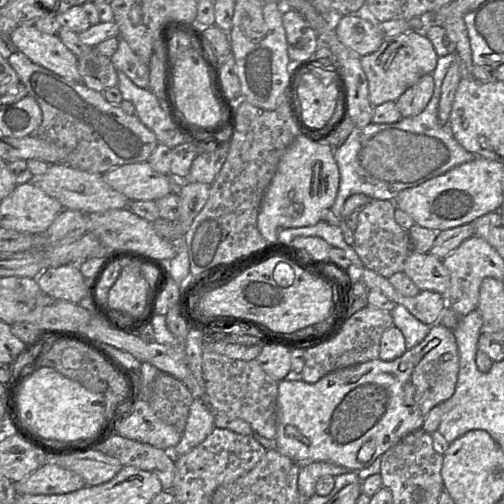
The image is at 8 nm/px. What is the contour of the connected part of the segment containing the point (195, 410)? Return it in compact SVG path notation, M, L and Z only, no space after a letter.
M194 399L181 439L171 454L178 457L203 442L215 428L214 419L215 413L207 403L201 399Z

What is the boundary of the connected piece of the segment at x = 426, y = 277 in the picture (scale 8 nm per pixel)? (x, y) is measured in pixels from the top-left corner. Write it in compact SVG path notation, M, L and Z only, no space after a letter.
M414 251L408 255L404 262L405 273L420 291L433 291L446 295L450 285L450 275L443 266L442 259L426 253Z

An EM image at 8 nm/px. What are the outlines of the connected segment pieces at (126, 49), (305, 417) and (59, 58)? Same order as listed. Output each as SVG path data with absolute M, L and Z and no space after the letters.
M119 40L118 48L110 61L117 71L122 71L136 86L148 88L149 66L132 51L126 41Z
M433 324L425 338L403 355L392 360L371 360L337 369L316 383L278 382L276 402L276 449L298 464L328 462L351 471L366 469L409 433L422 428L428 412L455 392L459 355L453 331Z
M19 24L9 38L34 64L63 78L79 81L77 57L57 35L41 32L33 24Z

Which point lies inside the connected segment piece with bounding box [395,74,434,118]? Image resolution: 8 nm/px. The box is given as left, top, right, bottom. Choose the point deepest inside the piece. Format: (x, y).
(413, 101)

